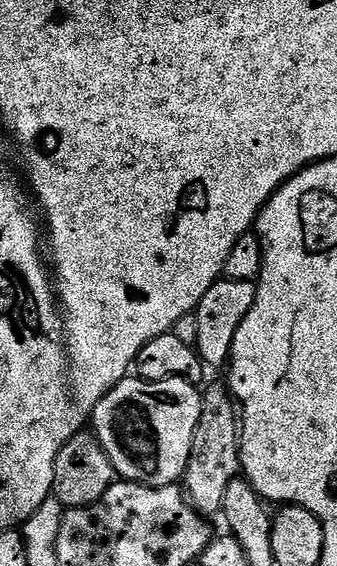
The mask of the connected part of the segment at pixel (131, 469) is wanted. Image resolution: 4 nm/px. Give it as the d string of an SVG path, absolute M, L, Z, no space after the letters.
M177 376L165 380L125 378L104 395L102 402L98 402L92 411L90 428L102 450L106 450L112 471L120 480L130 480L133 484L145 484L151 488L170 486L183 477L190 462L190 446L194 446L194 430L198 430L203 401L197 385Z

